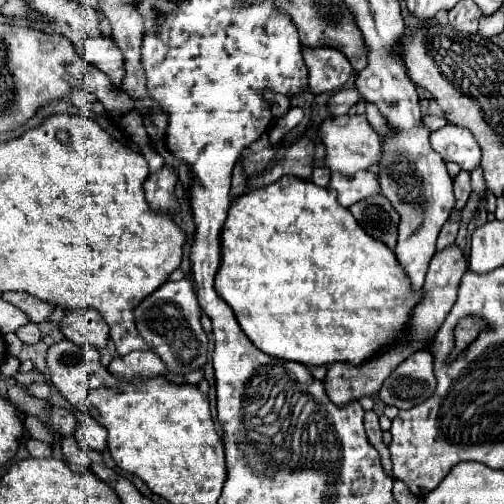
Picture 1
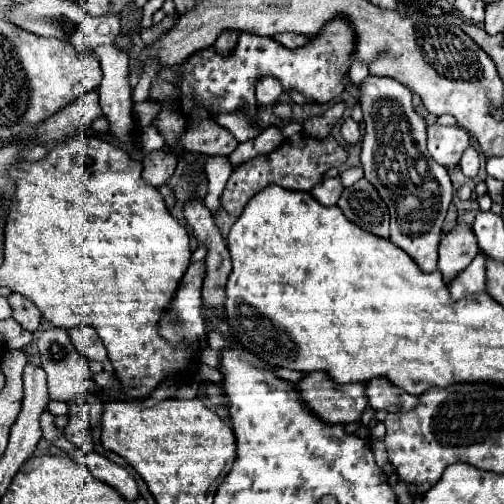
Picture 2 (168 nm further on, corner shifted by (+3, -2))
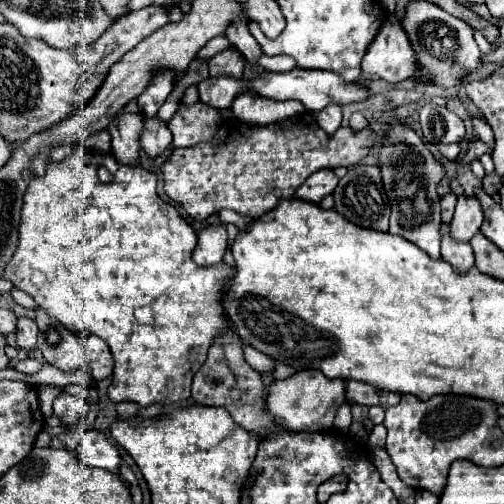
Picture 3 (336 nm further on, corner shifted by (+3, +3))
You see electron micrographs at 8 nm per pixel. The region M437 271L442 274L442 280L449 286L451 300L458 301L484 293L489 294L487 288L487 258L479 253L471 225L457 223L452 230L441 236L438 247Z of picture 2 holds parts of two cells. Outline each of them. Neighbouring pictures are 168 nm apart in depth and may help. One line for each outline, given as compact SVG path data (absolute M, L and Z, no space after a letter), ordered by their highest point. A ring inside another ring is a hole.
M457 223L452 230L441 236L438 247L437 271L442 274L446 286L466 270L479 252L471 225Z
M477 253L466 270L453 279L449 286L451 300L458 301L484 293L489 294L487 288L487 258L483 253Z

